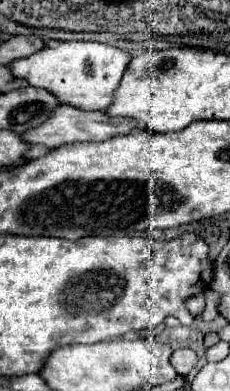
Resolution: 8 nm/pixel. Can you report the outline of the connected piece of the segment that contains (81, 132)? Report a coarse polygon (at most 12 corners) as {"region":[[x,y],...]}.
{"region":[[61,104],[23,140],[59,148],[141,130],[137,120]]}

